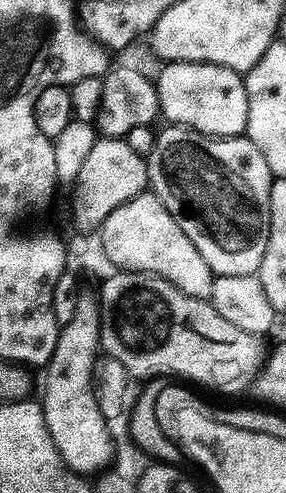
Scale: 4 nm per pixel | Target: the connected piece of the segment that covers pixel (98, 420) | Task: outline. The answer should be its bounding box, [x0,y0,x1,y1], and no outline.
[43,307,113,474]

